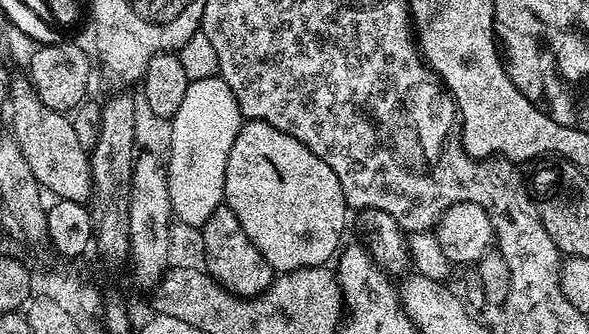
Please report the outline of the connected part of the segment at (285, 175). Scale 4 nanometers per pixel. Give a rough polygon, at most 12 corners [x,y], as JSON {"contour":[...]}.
{"contour":[[244,121],[223,201],[279,274],[326,267],[349,207],[301,140]]}

